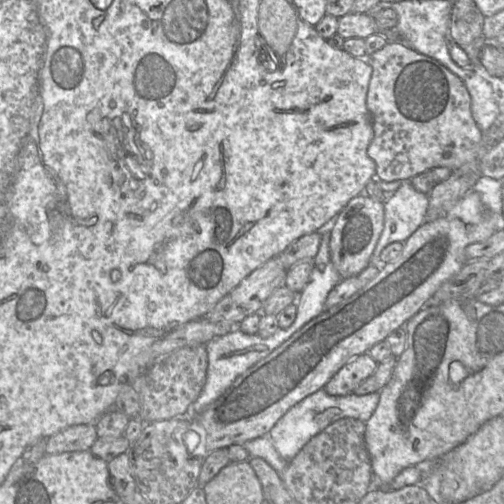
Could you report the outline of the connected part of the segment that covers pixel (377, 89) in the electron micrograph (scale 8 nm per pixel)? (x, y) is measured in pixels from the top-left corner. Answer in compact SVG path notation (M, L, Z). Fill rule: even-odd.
M400 39L389 40L366 60L373 69L366 104L374 133L367 154L375 162L375 178L409 181L437 167L454 171L480 155L483 132L472 117L470 94L457 75Z

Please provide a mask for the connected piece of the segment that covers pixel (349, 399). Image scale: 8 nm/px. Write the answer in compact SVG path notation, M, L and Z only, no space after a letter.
M320 389L303 399L278 420L268 433L275 449L280 456L290 462L300 450L317 434L326 429L330 424L343 418L355 418L367 422L374 413L378 402L379 393L373 392L366 395L348 394L345 396L331 396L324 389Z

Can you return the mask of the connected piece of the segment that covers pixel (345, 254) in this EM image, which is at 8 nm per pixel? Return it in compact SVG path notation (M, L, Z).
M366 194L352 198L328 226L330 233L330 259L342 279L361 273L370 263L384 227L384 202L374 200Z

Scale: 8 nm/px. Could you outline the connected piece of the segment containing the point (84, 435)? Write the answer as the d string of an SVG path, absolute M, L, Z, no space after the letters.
M95 423L73 425L47 439L46 454L88 451L98 438Z

